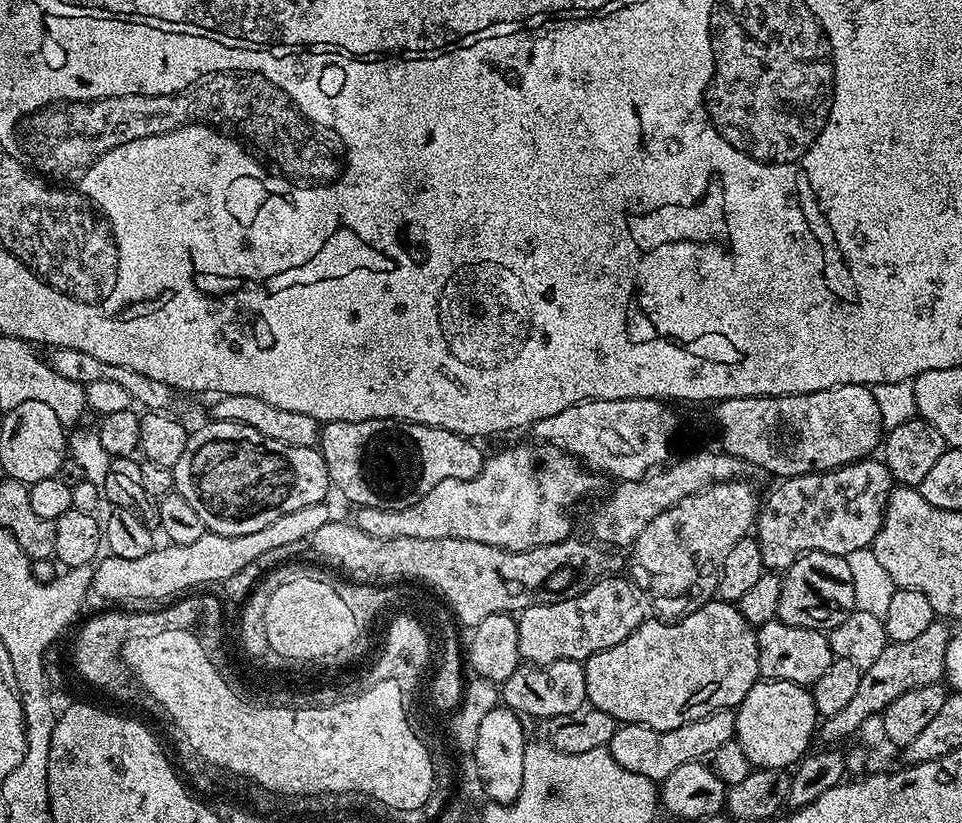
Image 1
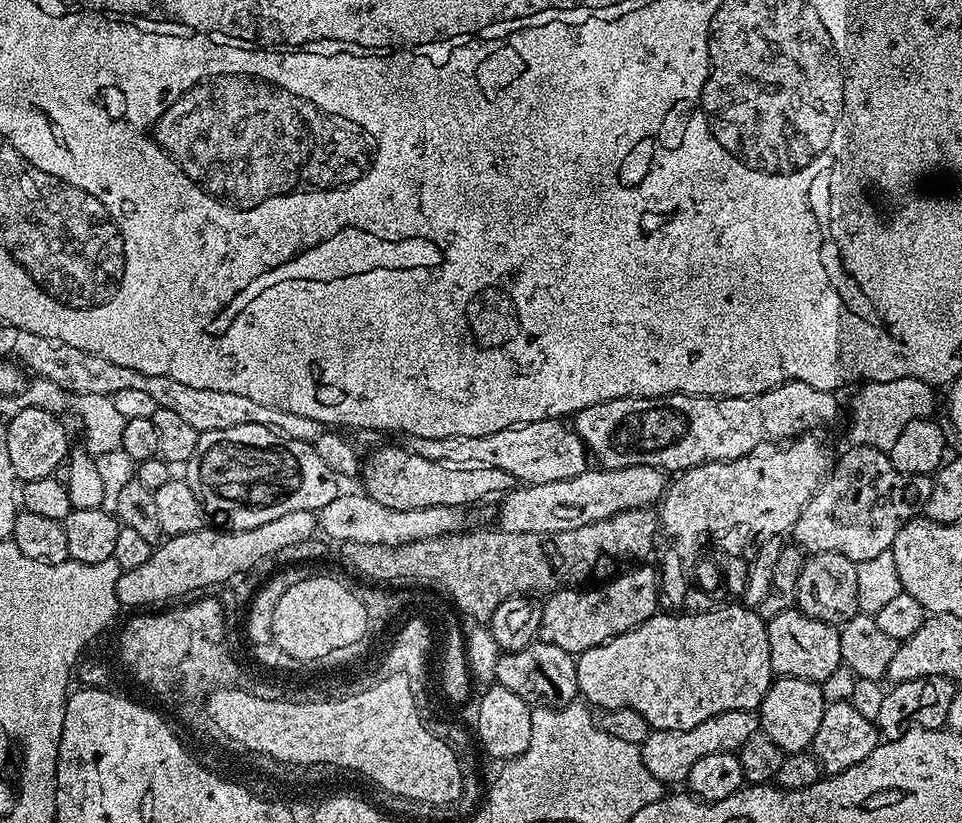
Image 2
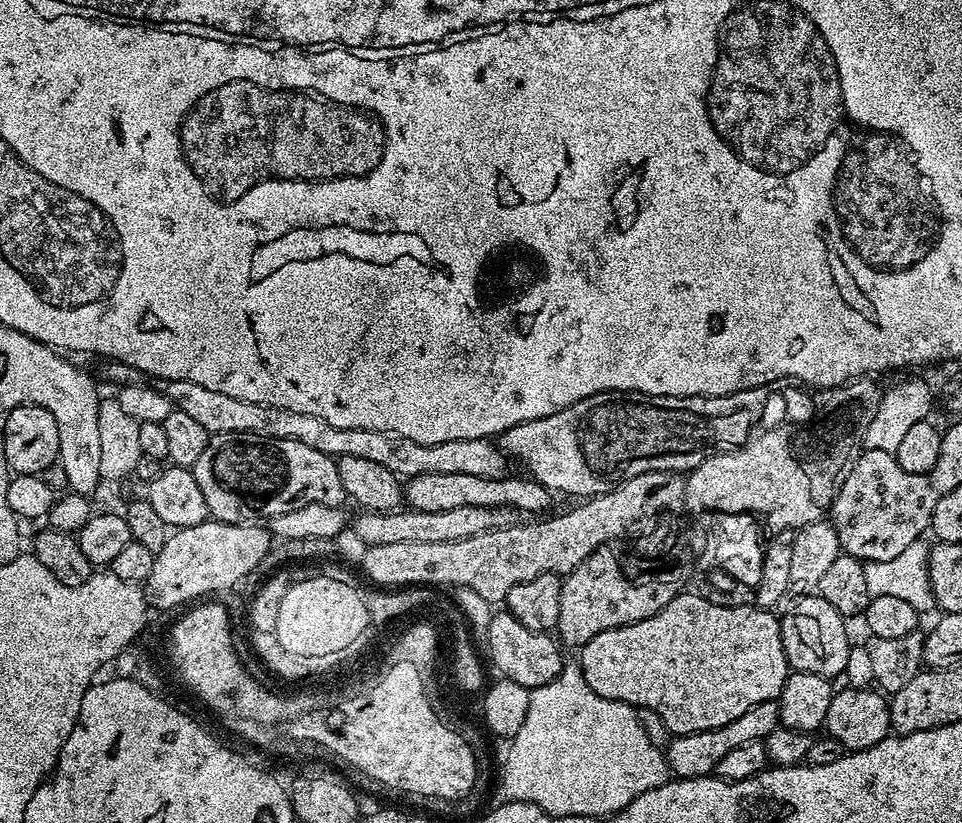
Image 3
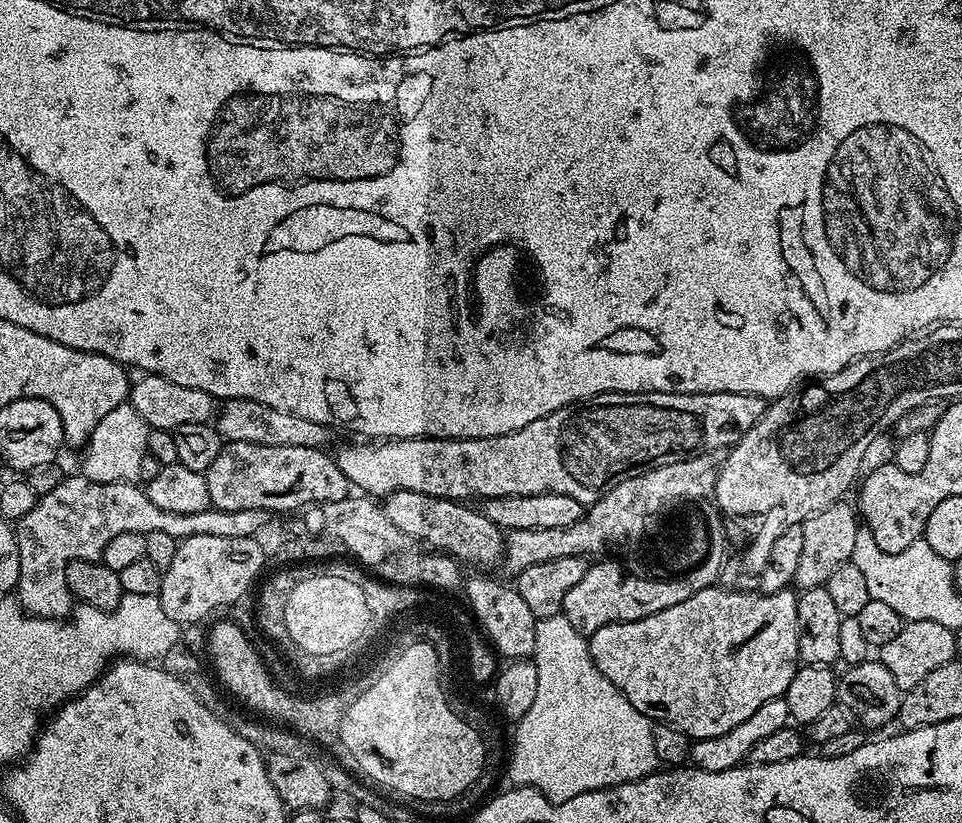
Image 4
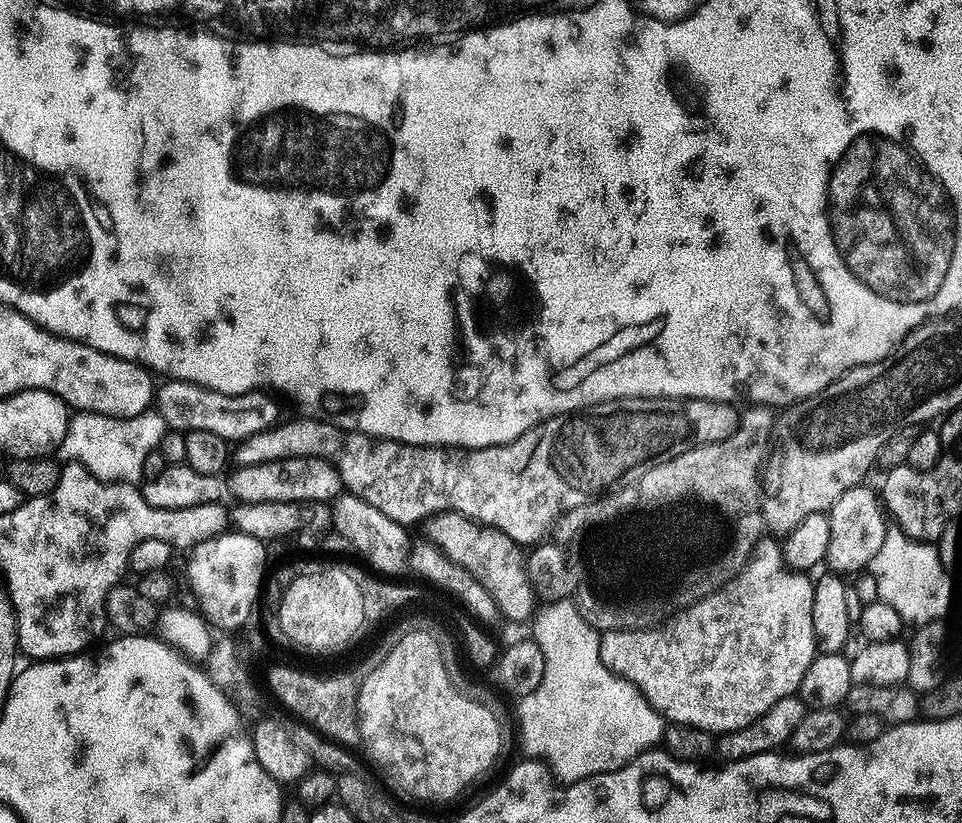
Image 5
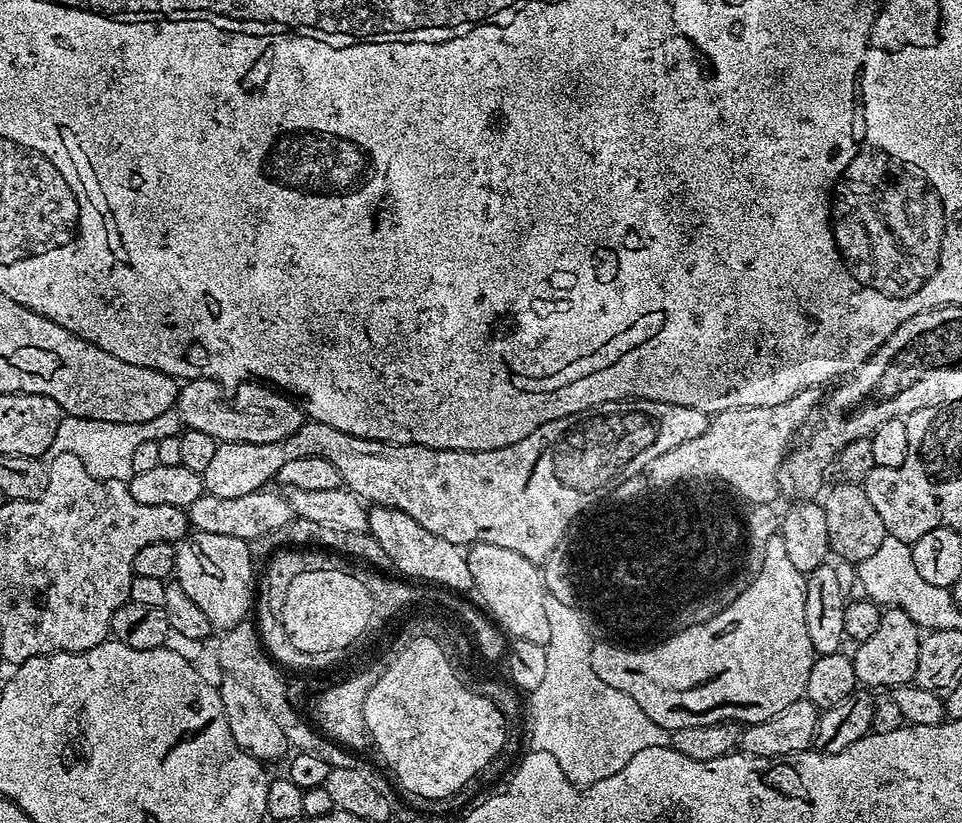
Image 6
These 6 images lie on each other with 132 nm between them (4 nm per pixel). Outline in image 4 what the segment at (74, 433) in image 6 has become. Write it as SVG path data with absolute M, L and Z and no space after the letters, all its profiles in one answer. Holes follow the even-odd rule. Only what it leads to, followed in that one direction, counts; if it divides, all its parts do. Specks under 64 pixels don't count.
M131 402L114 406L98 426L94 426L92 437L83 449L84 468L82 474L86 479L99 484L130 484L138 481L141 461L148 454L148 423L134 410Z

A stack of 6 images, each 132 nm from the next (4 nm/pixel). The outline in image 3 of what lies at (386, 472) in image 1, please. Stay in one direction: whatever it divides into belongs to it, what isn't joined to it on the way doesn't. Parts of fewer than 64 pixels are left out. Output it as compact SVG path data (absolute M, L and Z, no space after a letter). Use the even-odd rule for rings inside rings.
M422 474L421 476L414 476L406 484L406 504L407 507L418 510L455 510L461 506L486 506L487 508L510 508L520 514L523 512L543 513L540 511L554 499L553 493L541 486L537 480L533 480L524 474L519 475L512 477L509 475L507 478L499 480L482 478L474 474Z

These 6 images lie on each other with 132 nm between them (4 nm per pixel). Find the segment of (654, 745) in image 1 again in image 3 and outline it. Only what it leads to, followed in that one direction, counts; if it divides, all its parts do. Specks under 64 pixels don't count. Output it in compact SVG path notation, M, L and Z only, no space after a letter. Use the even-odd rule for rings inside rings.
M767 700L758 702L758 706L746 710L742 718L734 718L734 722L726 722L726 726L721 728L702 730L685 736L673 735L666 749L668 771L673 777L681 780L713 775L718 762L722 762L722 758L726 758L730 750L738 750L738 746L743 746L746 742L763 741L770 734L770 730L778 727L781 727L780 705L776 700Z

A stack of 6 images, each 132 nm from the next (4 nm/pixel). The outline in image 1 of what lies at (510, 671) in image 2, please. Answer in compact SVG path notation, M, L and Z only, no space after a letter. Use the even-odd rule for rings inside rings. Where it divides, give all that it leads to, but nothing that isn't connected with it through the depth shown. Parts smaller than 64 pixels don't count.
M559 660L541 665L524 662L502 685L503 707L524 718L537 716L541 722L552 720L555 716L574 716L585 707L587 699L584 664L579 660Z

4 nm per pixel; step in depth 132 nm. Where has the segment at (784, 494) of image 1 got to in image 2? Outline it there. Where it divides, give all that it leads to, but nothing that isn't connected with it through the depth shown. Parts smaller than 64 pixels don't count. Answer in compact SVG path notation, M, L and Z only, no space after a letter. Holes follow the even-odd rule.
M848 446L833 463L829 473L820 484L820 489L806 502L798 522L792 527L790 536L805 553L833 552L845 555L846 558L859 562L866 558L878 558L878 554L889 551L902 526L917 519L923 513L930 498L932 476L913 476L906 478L892 464L887 451L878 449Z

